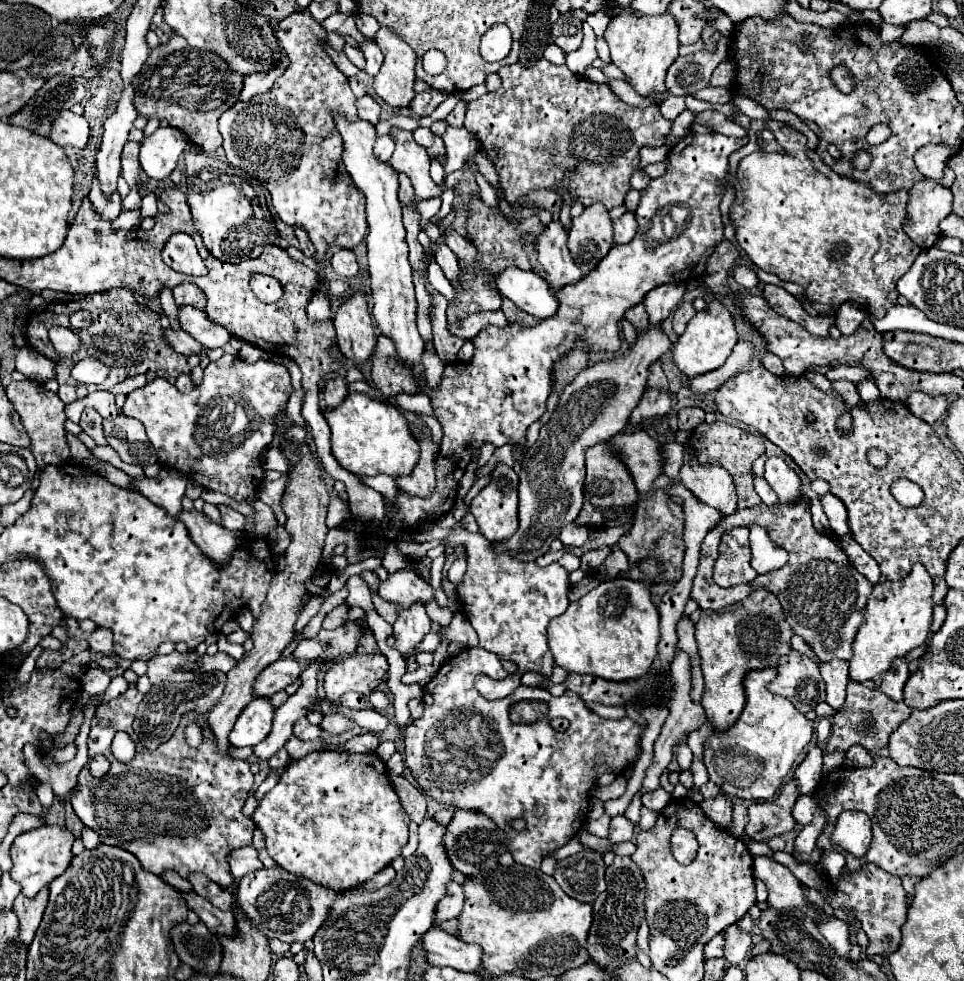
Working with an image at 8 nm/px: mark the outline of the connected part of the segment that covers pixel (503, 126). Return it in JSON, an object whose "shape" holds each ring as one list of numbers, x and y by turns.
{"shape":[[538,60,532,68,524,68,524,66,520,66,520,64,510,64,510,66,504,66,500,72,500,78,502,78,502,86,496,90,496,92,488,92,488,94,484,94,484,96,480,96,478,100,472,100,472,102,468,102,468,112,466,112,466,118,464,118,464,128,468,128,470,132,474,132,474,136,478,138,478,142,480,142,480,150,488,156,488,160,494,164,494,170,498,172,498,176,500,176,500,184,502,184,502,190,504,190,504,194,506,194,506,202,510,204,510,206,514,206,514,204,524,204,524,202,520,202,524,196,528,196,532,190,554,190,554,192,558,192,556,188,554,188,554,182,558,182,560,186,564,186,566,190,568,190,568,194,570,194,570,198,572,198,572,204,574,202,580,202,582,206,590,206,590,204,594,204,594,202,602,202,608,210,610,208,616,208,616,206,620,206,620,204,624,204,624,196,628,194,628,190,630,190,630,176,632,176,632,172,638,168,638,162,640,162,640,148,642,146,650,146,650,148,658,148,658,146,662,146,664,144,664,140,666,140,666,134,670,132,670,126,672,126,672,122,670,120,666,120,662,114,660,114,660,108,656,106,656,104,650,104,650,106,646,106,646,108,636,108,636,106,630,106,630,104,624,104,616,94,612,94,612,90,606,86,606,84,596,84,596,82,590,82,588,78,584,78,582,74,574,74,574,72,570,72,566,66,556,66,556,64,552,64,552,62,548,62,548,60]]}

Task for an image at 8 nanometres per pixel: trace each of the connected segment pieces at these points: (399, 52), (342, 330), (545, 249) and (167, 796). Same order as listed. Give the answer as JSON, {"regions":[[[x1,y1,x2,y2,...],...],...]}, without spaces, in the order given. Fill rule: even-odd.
{"regions":[[[380,28,376,44,384,54,384,64,374,78,374,92,394,108,410,108,414,100,414,50,392,30]],[[354,292,340,304,334,316,334,328,340,352,356,366,364,364,374,354,376,334,364,292]],[[560,222,546,226,544,234,538,238,538,264,544,270,544,280,550,290,560,290,566,284,576,284,584,274,576,268,568,246,568,234]],[[130,686,122,696,96,708,88,736,90,758,104,754,112,766,104,778,94,778,88,764,82,768,70,796,72,808,84,826,100,836,102,844,132,852,144,870,150,870,152,874,174,870,182,878,190,872,200,872,220,888,230,888,234,876,228,870,228,854,238,846,248,846,256,826,242,814,242,806,254,782,250,764,220,756,206,714,196,712,182,718,166,744,160,744,156,750,138,746,136,756,130,762,118,762,110,752,110,744,118,730,132,734,132,720,142,698,144,694],[190,722,198,722,204,736,202,744,196,748,192,748,184,736]]]}

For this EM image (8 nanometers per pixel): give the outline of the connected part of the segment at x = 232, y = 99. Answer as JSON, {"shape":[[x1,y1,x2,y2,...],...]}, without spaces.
{"shape":[[174,34,150,50,142,72,132,80,134,106,140,116,166,120,172,128,180,128,188,136,188,142,202,148,202,152,214,152,222,146,218,118,238,102,242,80,244,76,230,72,230,68,226,68,218,56,210,56,210,52,198,52,196,48,190,48,182,36]]}

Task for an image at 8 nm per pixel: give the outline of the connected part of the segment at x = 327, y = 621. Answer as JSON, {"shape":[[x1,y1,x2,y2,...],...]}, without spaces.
{"shape":[[342,604,342,606,338,606,338,608,334,608,326,618,324,618,324,624,322,624,322,628,338,628,338,626,342,626,344,622,346,622,346,618,348,618,348,606,346,604]]}

